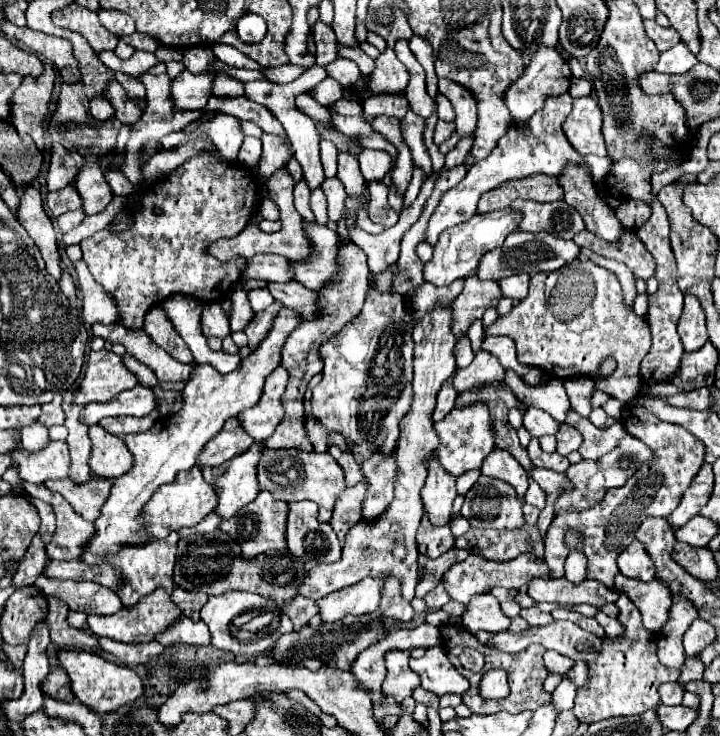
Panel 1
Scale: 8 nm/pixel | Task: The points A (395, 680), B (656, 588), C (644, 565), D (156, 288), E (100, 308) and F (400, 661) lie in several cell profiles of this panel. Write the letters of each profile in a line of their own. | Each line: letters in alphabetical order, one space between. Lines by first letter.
A F
B
C
D
E

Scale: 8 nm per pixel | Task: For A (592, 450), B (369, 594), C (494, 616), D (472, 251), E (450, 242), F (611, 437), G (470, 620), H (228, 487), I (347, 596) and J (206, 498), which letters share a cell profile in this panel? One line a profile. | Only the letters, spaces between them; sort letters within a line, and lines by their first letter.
A F
B I
C G
D E
H
J

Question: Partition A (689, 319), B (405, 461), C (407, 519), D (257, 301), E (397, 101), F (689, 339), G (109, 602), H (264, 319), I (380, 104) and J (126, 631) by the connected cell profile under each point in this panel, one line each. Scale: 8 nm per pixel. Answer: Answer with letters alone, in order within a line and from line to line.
A F
B C
D
E I
G
H
J

